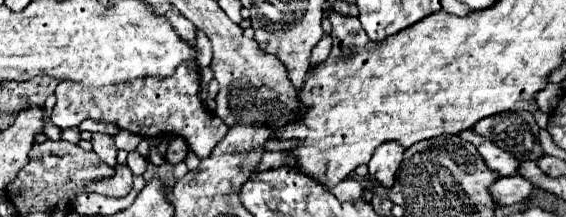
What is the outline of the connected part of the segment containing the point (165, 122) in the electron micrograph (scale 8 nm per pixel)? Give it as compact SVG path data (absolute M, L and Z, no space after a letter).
M196 60L182 62L170 78L144 76L102 88L80 86L76 82L60 82L54 92L58 102L52 112L52 122L58 128L66 130L80 126L82 120L92 118L92 120L106 120L110 124L116 124L120 130L128 130L142 138L178 134L188 142L188 146L198 158L208 158L214 146L226 136L228 126L206 108L206 104L198 98L198 92L200 92L200 68Z

